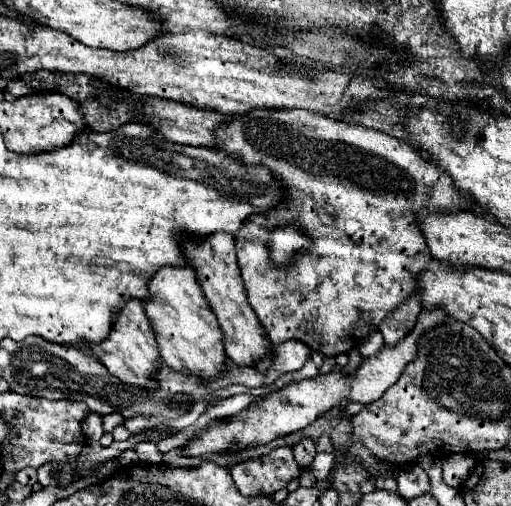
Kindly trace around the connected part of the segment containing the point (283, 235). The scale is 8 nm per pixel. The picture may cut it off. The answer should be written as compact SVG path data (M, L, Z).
M283 226L273 232L269 238L269 248L271 248L271 260L279 264L287 264L291 260L291 254L295 254L301 248L307 248L309 242L303 236L303 232L295 226Z

